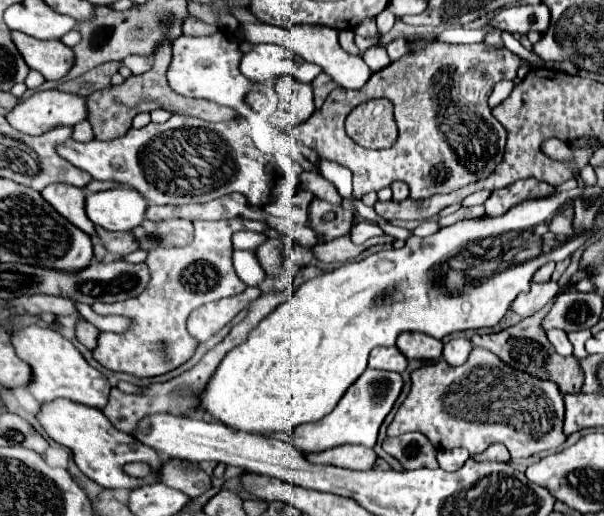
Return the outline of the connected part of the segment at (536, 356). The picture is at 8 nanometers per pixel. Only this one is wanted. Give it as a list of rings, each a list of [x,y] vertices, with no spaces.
[[[543,308],[541,312],[537,312],[537,314],[529,316],[529,318],[523,318],[519,324],[515,324],[511,328],[505,328],[505,330],[497,332],[497,334],[485,334],[485,336],[475,334],[471,338],[471,342],[473,342],[473,346],[491,350],[493,354],[497,354],[501,360],[505,360],[515,370],[531,372],[533,376],[557,382],[563,394],[577,394],[581,390],[581,384],[583,384],[583,372],[581,372],[579,362],[577,362],[575,356],[565,358],[565,356],[561,356],[561,354],[557,354],[553,350],[553,346],[547,340],[545,332],[539,328],[539,322],[543,320],[545,314],[547,314],[547,308]]]

